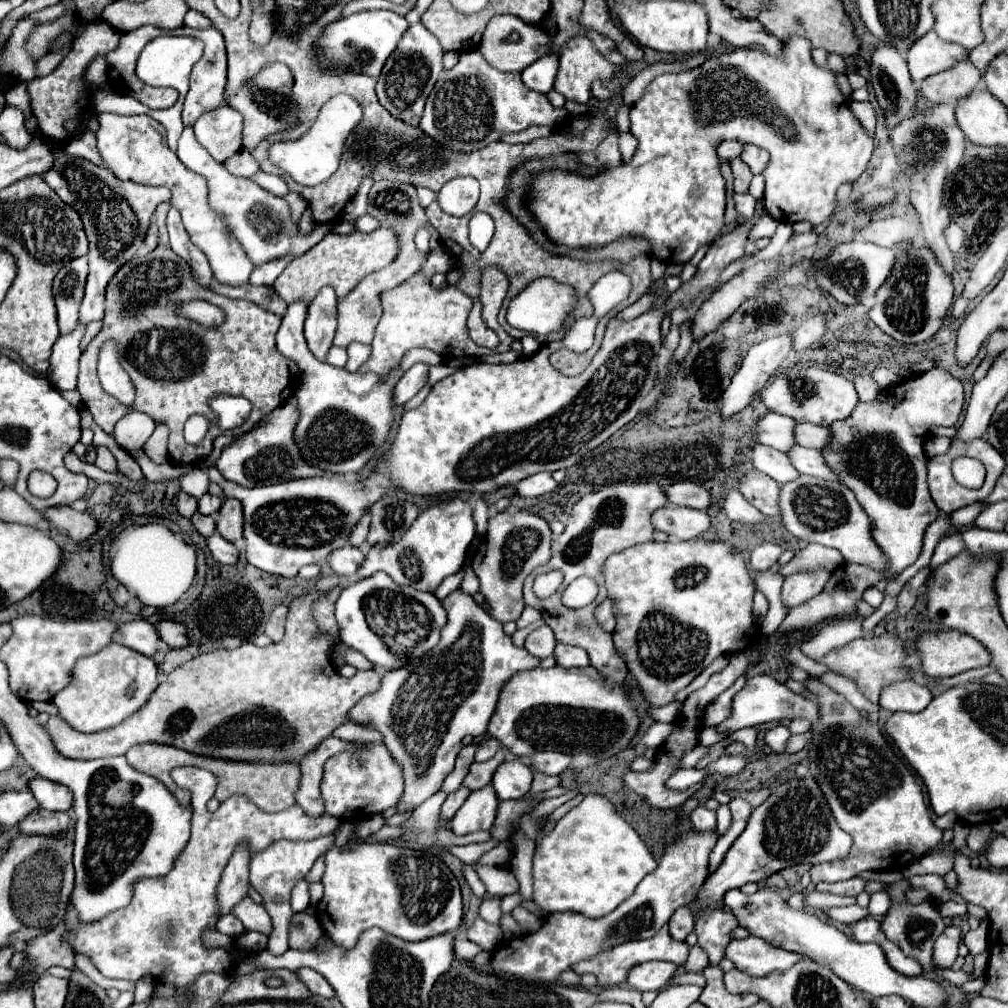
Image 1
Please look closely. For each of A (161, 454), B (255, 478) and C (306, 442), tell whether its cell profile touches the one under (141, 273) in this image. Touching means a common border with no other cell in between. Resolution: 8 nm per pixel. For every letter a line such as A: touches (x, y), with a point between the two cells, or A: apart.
A: touches (167, 438)
B: touches (266, 415)
C: touches (286, 357)

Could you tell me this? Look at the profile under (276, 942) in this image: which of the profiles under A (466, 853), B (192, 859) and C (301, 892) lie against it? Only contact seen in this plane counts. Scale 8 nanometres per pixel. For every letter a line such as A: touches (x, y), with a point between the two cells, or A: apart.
A: apart
B: touches (290, 840)
C: touches (291, 894)

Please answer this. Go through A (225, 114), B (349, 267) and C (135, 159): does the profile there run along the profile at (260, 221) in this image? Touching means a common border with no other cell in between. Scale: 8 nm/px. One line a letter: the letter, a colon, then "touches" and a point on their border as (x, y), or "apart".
A: touches (204, 147)
B: touches (313, 246)
C: touches (214, 209)

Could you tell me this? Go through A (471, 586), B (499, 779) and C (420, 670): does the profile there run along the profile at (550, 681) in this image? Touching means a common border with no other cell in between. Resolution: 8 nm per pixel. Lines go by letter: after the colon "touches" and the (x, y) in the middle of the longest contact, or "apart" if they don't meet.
A: apart
B: touches (517, 757)
C: touches (503, 689)

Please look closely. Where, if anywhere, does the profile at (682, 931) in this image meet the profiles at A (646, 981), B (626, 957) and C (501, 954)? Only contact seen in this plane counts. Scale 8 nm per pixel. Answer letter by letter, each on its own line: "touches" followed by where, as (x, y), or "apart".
A: apart
B: touches (671, 936)
C: touches (675, 911)

